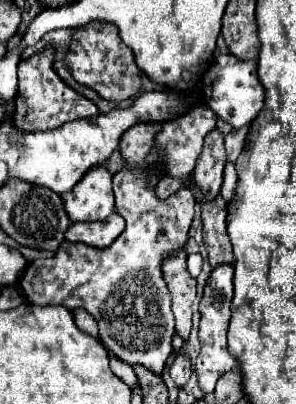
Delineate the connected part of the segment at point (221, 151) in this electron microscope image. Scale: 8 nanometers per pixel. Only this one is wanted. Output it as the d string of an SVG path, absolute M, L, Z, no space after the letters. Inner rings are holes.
M215 128L207 134L203 152L199 156L199 162L193 172L193 182L201 190L205 200L213 200L219 196L221 182L223 182L223 168L225 168L225 146L223 146L223 134Z

